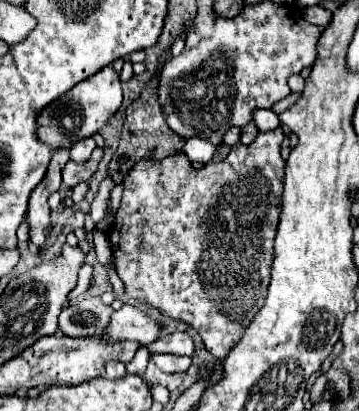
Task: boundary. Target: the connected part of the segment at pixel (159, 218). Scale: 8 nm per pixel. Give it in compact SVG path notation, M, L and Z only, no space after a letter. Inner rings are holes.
M280 128L270 134L258 134L250 146L236 144L222 162L208 162L202 168L194 168L186 154L168 156L158 164L142 160L122 182L124 196L116 222L108 230L108 240L126 296L148 300L164 314L190 324L216 360L224 360L230 348L238 344L242 332L266 300L274 236L282 208L282 176L286 166L286 160L280 156L282 140ZM134 234L138 234L140 244L144 242L144 250L134 248Z

